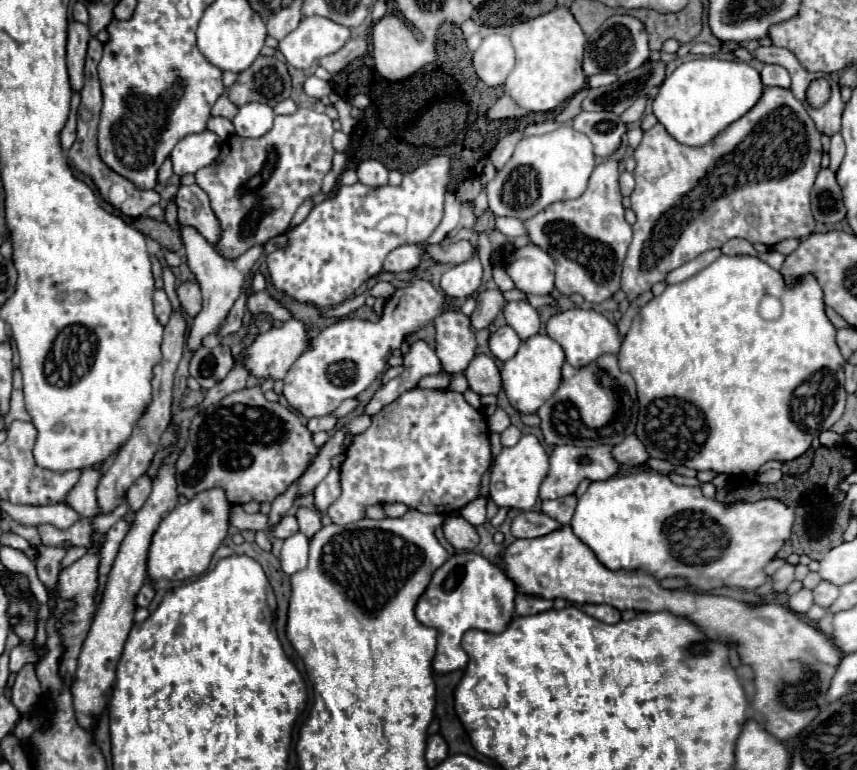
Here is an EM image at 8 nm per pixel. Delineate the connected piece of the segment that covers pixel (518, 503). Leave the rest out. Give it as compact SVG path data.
M534 434L522 436L512 448L502 448L490 476L490 498L498 508L532 510L538 500L538 488L548 474L548 454Z

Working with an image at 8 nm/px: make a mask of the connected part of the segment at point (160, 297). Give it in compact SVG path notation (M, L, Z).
M164 290L154 292L154 312L156 312L156 318L160 320L160 324L168 324L170 314L172 314L172 306L170 306L170 300Z

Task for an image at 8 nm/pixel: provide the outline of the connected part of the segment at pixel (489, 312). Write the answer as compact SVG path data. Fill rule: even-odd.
M482 290L476 298L476 310L470 316L470 324L474 330L488 328L496 314L504 308L504 298L500 290Z

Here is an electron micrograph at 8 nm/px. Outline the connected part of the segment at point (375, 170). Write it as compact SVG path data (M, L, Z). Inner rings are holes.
M364 160L358 168L358 180L366 186L384 186L388 184L388 168L378 160Z

